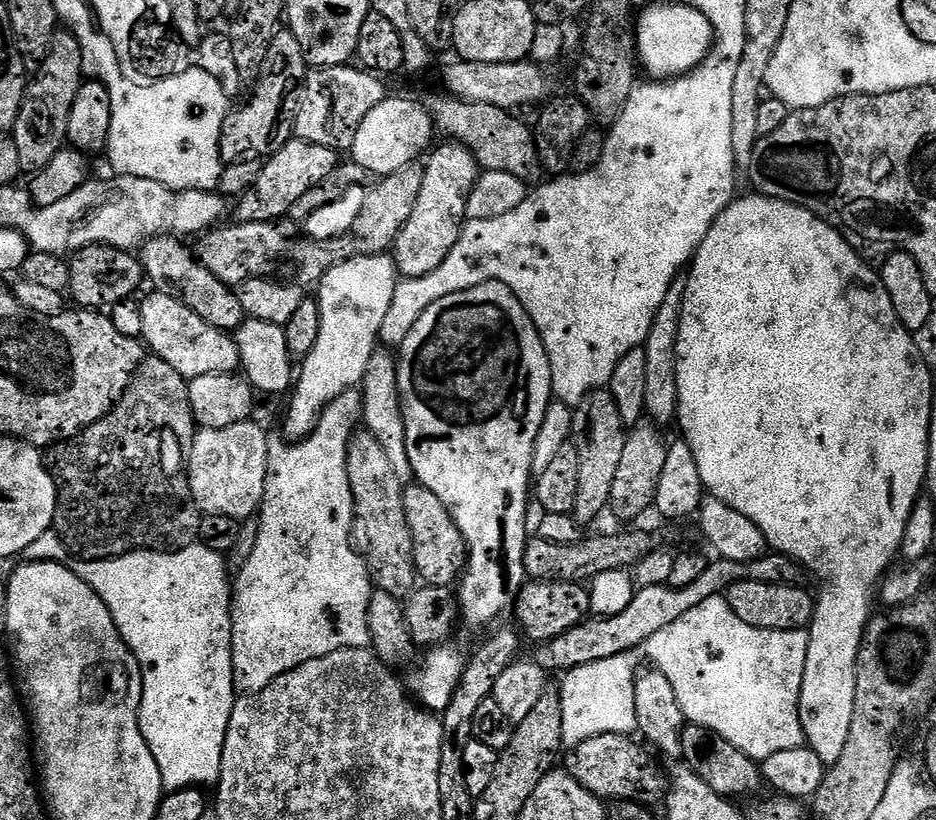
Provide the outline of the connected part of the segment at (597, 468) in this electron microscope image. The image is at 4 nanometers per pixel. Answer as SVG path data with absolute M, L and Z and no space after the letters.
M605 387L592 388L573 409L572 436L577 457L577 495L573 513L581 521L592 521L602 504L611 495L614 474L617 473L622 447L625 445L626 428L612 401L611 391Z

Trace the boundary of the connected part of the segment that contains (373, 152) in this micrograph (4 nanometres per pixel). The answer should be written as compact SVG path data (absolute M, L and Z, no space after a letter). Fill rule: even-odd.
M392 96L374 106L362 118L356 127L350 156L359 168L364 169L365 173L376 172L377 177L383 177L419 157L419 152L428 144L430 116L417 101L416 104L412 100Z

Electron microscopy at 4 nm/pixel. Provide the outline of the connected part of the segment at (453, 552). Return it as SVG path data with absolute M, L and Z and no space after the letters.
M419 482L405 485L401 491L403 514L411 532L411 555L417 577L425 584L434 587L443 585L444 580L453 580L459 575L465 561L463 536L447 512L444 504L433 491Z

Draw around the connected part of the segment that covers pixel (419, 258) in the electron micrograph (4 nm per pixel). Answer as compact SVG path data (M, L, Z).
M448 144L442 145L433 154L432 164L423 165L421 190L417 194L416 204L408 220L394 236L395 266L405 277L426 275L439 265L449 245L457 237L462 224L460 215L466 212L466 197L478 175L478 165L472 151L462 144Z

